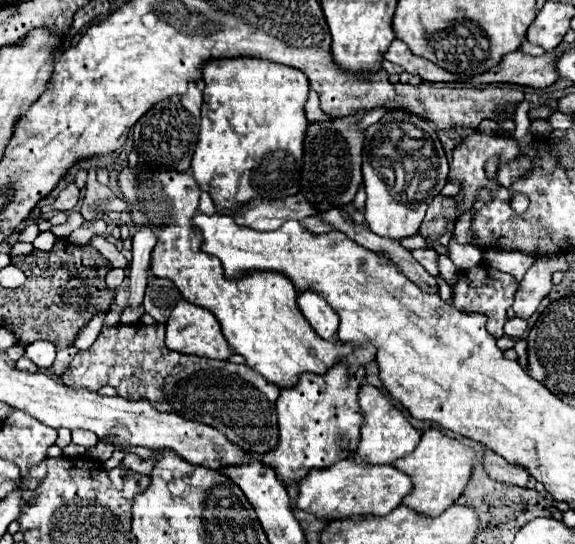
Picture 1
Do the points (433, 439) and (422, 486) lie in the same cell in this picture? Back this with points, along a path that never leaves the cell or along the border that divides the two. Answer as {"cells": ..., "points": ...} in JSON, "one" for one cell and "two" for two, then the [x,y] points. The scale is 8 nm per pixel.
{"cells":"one","points":[[432,483]]}

